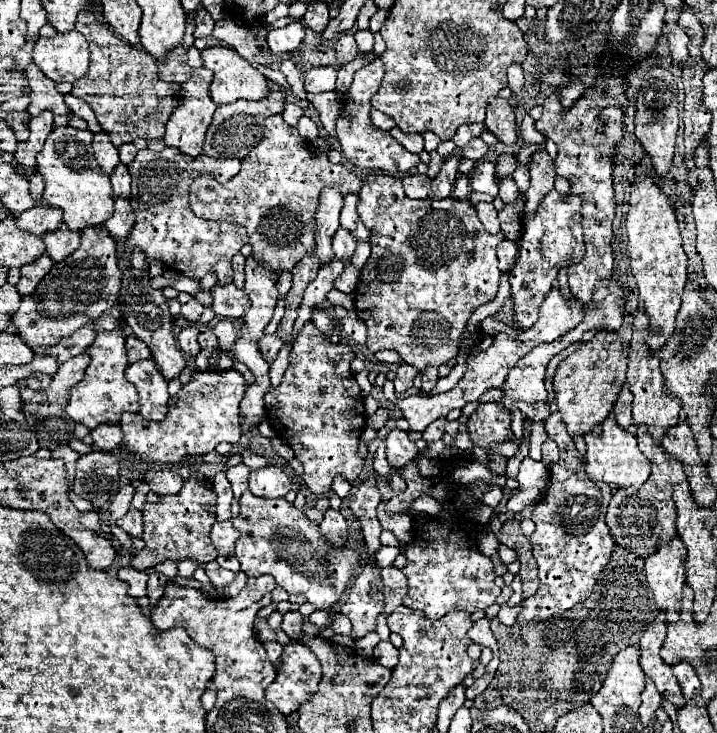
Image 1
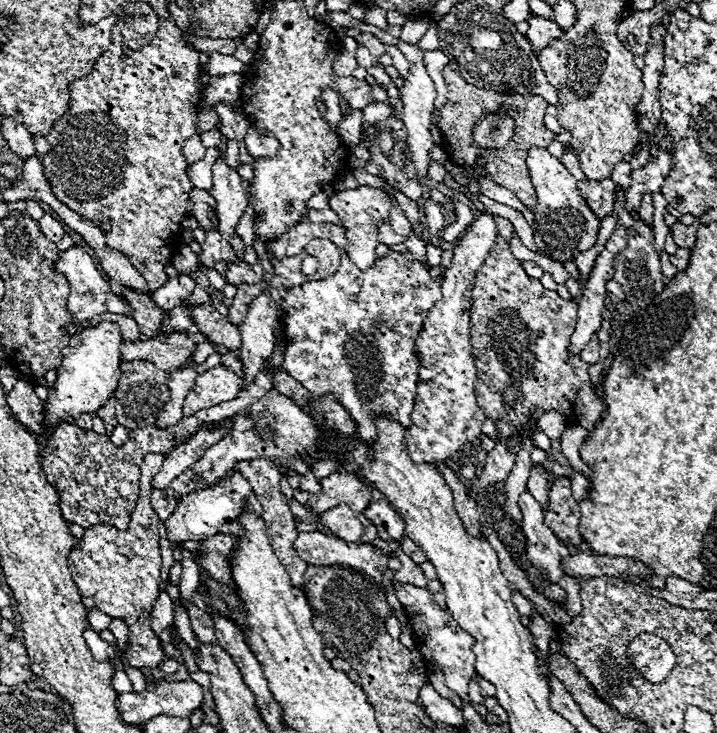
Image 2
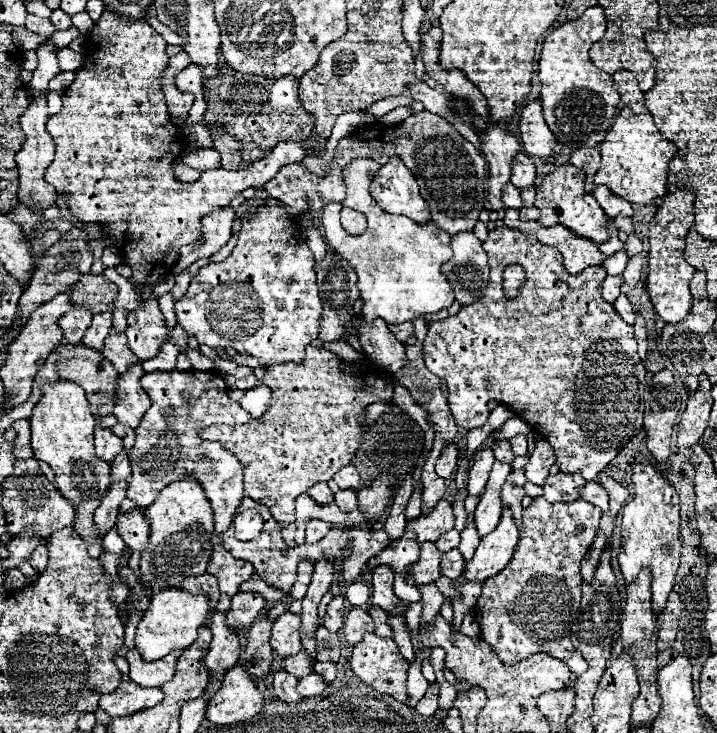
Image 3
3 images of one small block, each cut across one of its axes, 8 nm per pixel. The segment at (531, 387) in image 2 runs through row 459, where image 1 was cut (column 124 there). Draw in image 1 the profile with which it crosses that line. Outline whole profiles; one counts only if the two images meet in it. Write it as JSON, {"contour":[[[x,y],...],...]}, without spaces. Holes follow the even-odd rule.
{"contour":[[[130,508],[128,514],[124,518],[120,518],[116,522],[120,528],[124,528],[132,538],[140,538],[142,536],[142,512],[136,508]]]}

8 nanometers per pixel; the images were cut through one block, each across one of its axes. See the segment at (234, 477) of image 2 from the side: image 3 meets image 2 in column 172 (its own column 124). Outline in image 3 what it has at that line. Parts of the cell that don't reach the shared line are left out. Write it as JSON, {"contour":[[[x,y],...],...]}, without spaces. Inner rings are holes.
{"contour":[[[134,508],[130,512],[118,514],[116,530],[128,548],[144,550],[150,536],[150,520],[146,518],[146,508]]]}

